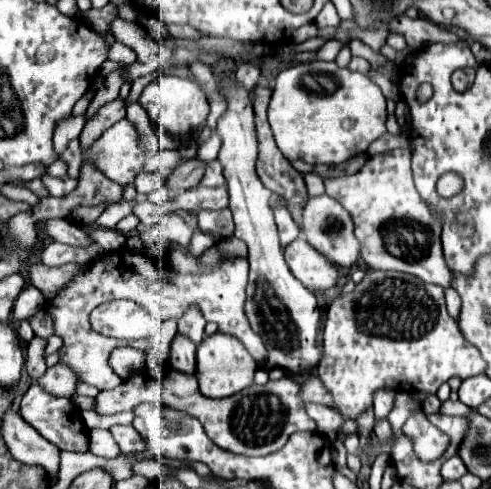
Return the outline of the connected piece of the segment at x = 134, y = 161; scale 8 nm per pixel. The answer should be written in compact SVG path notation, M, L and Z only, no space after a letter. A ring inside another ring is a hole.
M123 118L103 132L85 152L85 158L93 158L95 166L117 184L129 184L141 172L147 150L141 146L135 126Z

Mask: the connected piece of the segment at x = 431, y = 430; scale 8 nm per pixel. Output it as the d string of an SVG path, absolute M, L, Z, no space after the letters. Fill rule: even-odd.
M423 413L411 416L405 422L403 432L413 442L415 456L425 464L441 458L449 446L449 440L451 440L445 432L441 432L437 426L433 426Z

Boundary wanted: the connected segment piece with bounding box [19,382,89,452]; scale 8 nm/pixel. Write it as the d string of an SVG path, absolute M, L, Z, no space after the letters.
M35 382L23 396L19 414L25 416L25 422L35 426L35 430L43 438L47 438L51 444L55 444L59 450L71 450L71 452L87 452L89 450L89 428L85 426L77 406L69 398L53 396L41 384Z

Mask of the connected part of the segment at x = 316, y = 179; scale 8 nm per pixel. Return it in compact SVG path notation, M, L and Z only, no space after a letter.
M305 172L303 174L303 180L305 180L305 186L307 186L309 196L321 196L325 192L323 178L317 172Z

